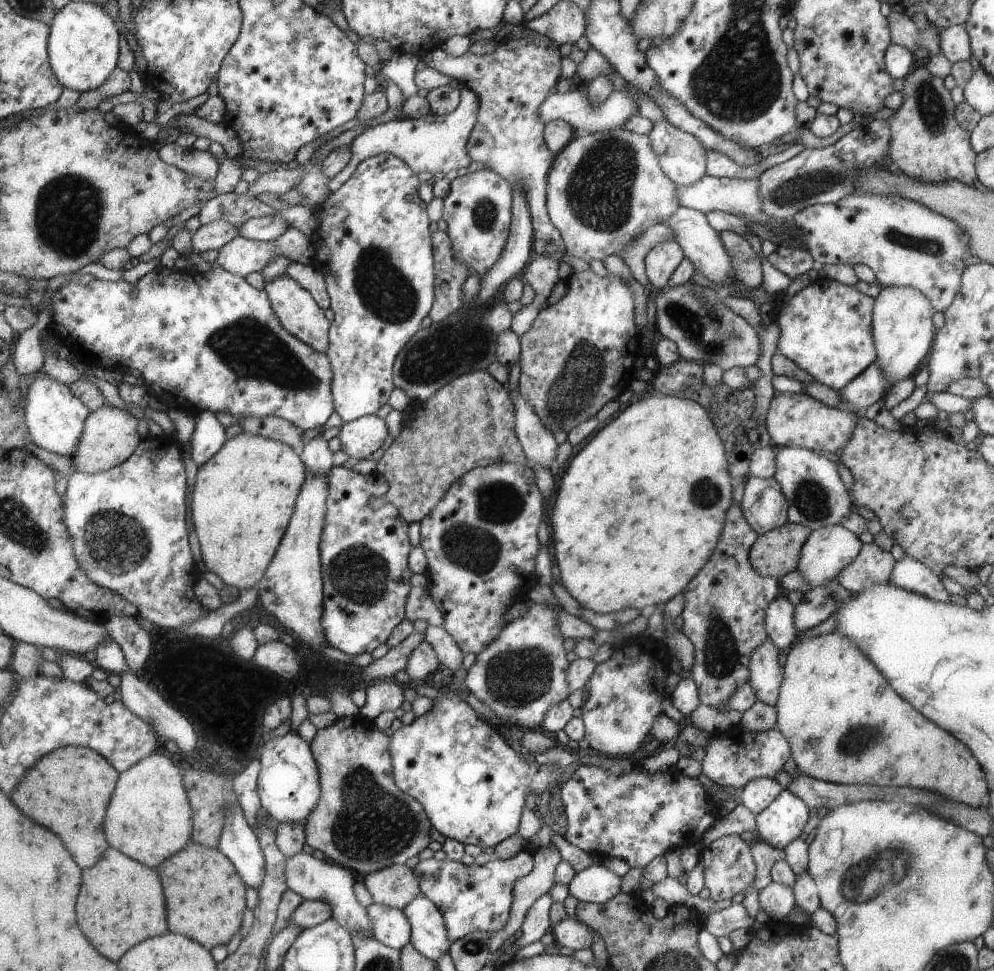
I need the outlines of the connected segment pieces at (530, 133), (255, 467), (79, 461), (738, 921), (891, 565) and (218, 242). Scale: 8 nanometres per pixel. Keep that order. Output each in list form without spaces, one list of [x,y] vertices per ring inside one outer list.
[[[536,31],[518,38],[497,42],[496,50],[489,54],[474,55],[470,52],[462,56],[452,56],[442,47],[431,50],[421,60],[440,74],[451,75],[463,87],[476,92],[480,100],[479,124],[472,130],[469,149],[472,160],[484,162],[486,169],[495,171],[511,183],[511,189],[524,190],[531,206],[534,222],[535,252],[544,256],[546,246],[554,244],[557,253],[548,254],[552,260],[562,260],[567,254],[563,234],[551,221],[547,209],[547,176],[555,160],[555,153],[547,145],[545,122],[540,118],[540,106],[550,95],[552,86],[560,82],[559,45]]]
[[[241,432],[233,438],[227,439],[226,444],[208,460],[204,462],[202,466],[199,466],[196,476],[196,486],[194,486],[194,502],[192,502],[192,522],[196,526],[196,534],[200,538],[200,546],[202,546],[202,556],[204,556],[204,564],[211,572],[214,572],[216,576],[219,576],[224,584],[228,586],[234,586],[238,590],[248,590],[255,586],[257,582],[260,582],[267,572],[268,566],[271,565],[271,561],[274,560],[275,554],[278,552],[279,546],[282,544],[283,537],[286,536],[287,526],[291,522],[291,518],[295,514],[296,501],[299,498],[299,494],[303,490],[303,484],[306,481],[306,470],[304,470],[304,462],[300,460],[301,456],[298,456],[292,446],[288,446],[284,442],[276,442],[275,439],[264,438],[262,436],[256,436],[255,434],[248,434]]]
[[[109,403],[96,411],[88,419],[84,440],[80,442],[80,450],[76,450],[73,461],[76,471],[84,474],[98,474],[124,464],[139,448],[136,438],[138,420],[122,408],[111,406]]]
[[[734,903],[728,908],[712,912],[705,921],[705,929],[716,938],[728,937],[740,928],[751,930],[756,919],[748,916],[744,903]]]
[[[876,543],[863,544],[858,557],[836,578],[846,590],[858,594],[868,586],[888,584],[895,570],[895,557]]]
[[[218,220],[210,224],[200,225],[192,234],[192,250],[200,255],[206,250],[221,249],[227,242],[240,234],[240,226],[234,226],[232,222]]]

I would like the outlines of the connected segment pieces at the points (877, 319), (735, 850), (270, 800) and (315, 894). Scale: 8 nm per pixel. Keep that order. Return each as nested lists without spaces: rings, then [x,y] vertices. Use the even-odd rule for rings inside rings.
[[[912,286],[883,287],[875,300],[872,321],[878,350],[875,361],[888,376],[888,390],[891,390],[898,382],[914,374],[916,366],[926,360],[924,356],[930,352],[932,340],[935,340],[932,324],[935,306],[922,290],[916,290]]]
[[[724,835],[711,841],[708,846],[702,847],[700,861],[704,864],[705,887],[710,891],[710,898],[718,900],[728,900],[745,891],[756,876],[756,864],[750,853],[750,846],[743,841],[739,835]]]
[[[291,730],[280,738],[272,738],[261,750],[258,794],[261,808],[277,823],[303,823],[319,805],[318,768],[311,744]]]
[[[302,851],[300,854],[287,857],[284,874],[288,889],[300,894],[304,900],[322,900],[322,902],[330,904],[332,906],[332,918],[338,924],[344,926],[346,930],[356,932],[356,934],[364,934],[368,938],[374,938],[368,910],[354,895],[353,886],[355,881],[350,869],[332,863],[330,860],[318,860],[313,855]]]

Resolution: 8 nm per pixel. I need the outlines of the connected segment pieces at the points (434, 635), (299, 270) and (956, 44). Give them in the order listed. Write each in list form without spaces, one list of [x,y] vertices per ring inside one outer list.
[[[433,627],[425,630],[424,641],[431,643],[435,648],[442,667],[456,672],[462,666],[462,659],[466,654],[460,650],[456,641],[444,630],[444,627]]]
[[[293,262],[286,266],[286,275],[296,280],[304,290],[308,290],[318,306],[323,309],[331,308],[331,300],[326,290],[327,284],[324,275],[316,266],[304,266]]]
[[[952,25],[940,31],[940,50],[951,63],[969,61],[974,55],[971,50],[971,35],[964,25]]]

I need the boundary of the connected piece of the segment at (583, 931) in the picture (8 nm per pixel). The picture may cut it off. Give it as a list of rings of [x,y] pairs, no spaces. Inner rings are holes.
[[[567,915],[564,920],[553,925],[555,942],[560,946],[567,946],[572,950],[582,950],[590,948],[593,942],[593,933],[585,922],[580,922],[577,918]]]

